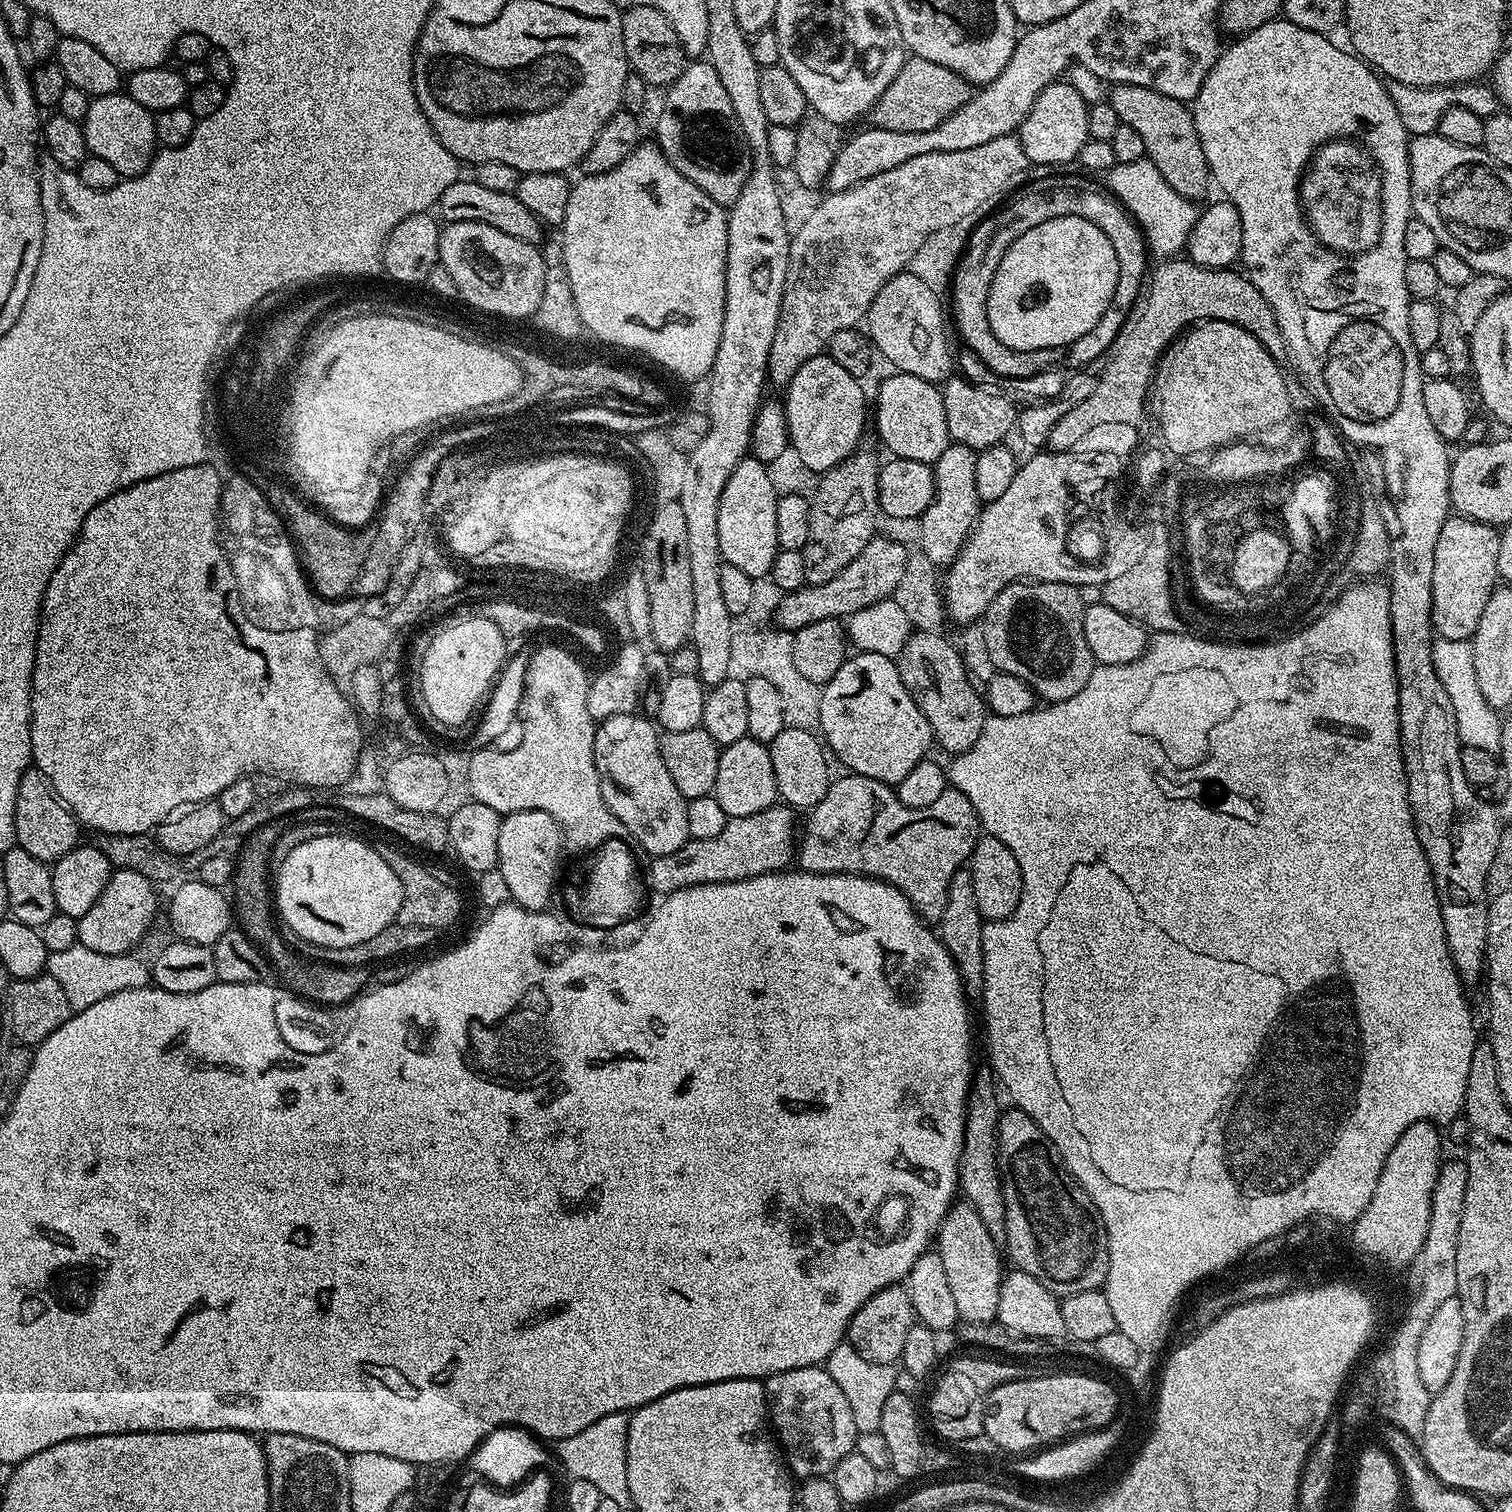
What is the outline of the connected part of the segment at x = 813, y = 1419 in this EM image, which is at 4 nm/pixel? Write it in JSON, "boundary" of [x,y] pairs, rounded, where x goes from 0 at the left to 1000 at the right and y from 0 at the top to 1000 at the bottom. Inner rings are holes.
{"boundary":[[[547,904],[526,905],[505,913],[510,944],[520,964],[522,974],[530,979],[548,976],[565,958],[565,933],[557,922],[557,917],[549,911]]]}

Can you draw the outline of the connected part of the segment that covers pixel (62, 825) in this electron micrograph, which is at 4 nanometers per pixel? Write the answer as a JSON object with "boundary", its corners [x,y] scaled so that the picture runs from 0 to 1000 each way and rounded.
{"boundary":[[[23,507],[19,507],[12,517],[12,525],[9,530],[9,546],[12,560],[17,562],[17,565],[22,565],[22,567],[32,573],[46,565],[46,562],[49,562],[54,558],[53,543],[40,530],[37,523],[33,520],[30,512],[28,512],[28,509]]]}

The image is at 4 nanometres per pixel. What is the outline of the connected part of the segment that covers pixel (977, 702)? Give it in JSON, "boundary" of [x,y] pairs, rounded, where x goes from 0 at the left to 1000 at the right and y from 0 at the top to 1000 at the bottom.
{"boundary":[[[604,417],[599,426],[597,427],[595,433],[592,435],[592,438],[599,456],[604,462],[607,470],[610,470],[612,478],[615,478],[618,491],[622,492],[626,497],[630,497],[629,499],[634,499],[642,497],[647,491],[647,487],[649,485],[649,480],[652,476],[652,466],[650,460],[644,454],[646,452],[644,448],[638,442],[634,430],[627,421],[626,422],[623,420],[621,417]]]}

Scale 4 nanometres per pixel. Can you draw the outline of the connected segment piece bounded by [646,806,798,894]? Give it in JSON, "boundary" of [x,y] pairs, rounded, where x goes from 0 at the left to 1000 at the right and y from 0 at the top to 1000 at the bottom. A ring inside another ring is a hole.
{"boundary":[[[511,533],[504,536],[501,538],[493,538],[493,540],[485,540],[482,541],[480,546],[478,546],[478,552],[474,552],[473,554],[464,554],[459,556],[456,554],[446,565],[438,565],[437,566],[431,567],[431,572],[427,577],[427,582],[431,584],[431,587],[436,591],[448,590],[452,587],[456,587],[460,585],[477,585],[478,583],[488,583],[493,581],[499,579],[506,579],[507,577],[515,577],[521,575],[521,571],[525,569],[525,553],[524,550],[527,550],[527,538],[521,533]]]}

